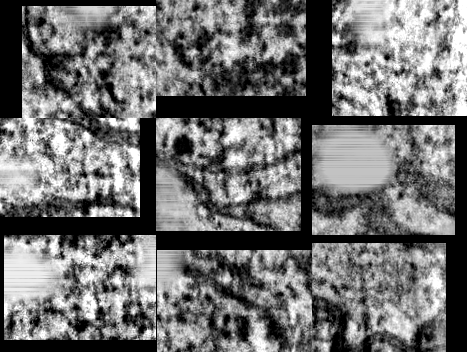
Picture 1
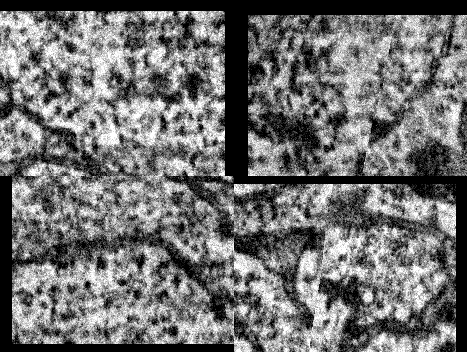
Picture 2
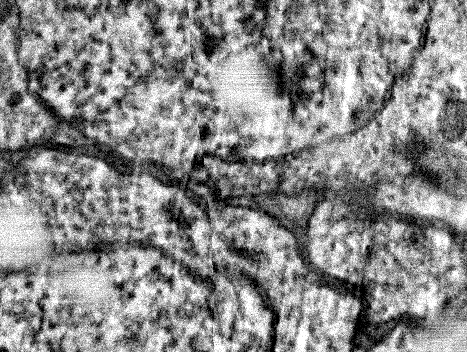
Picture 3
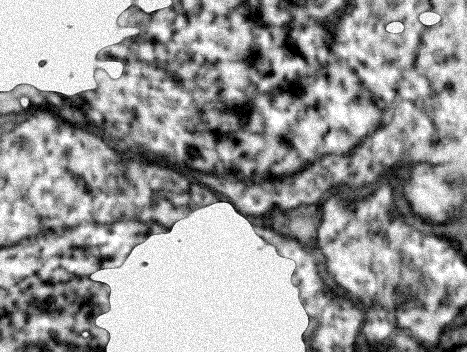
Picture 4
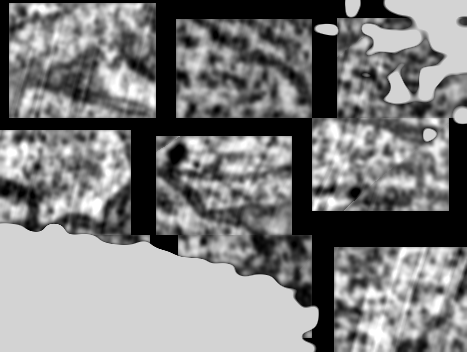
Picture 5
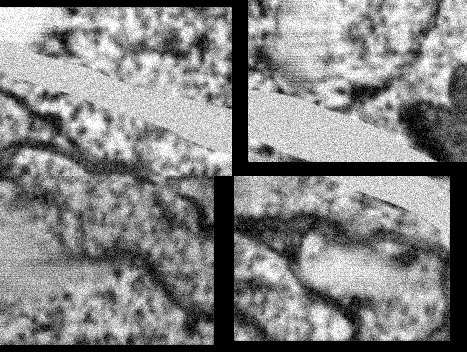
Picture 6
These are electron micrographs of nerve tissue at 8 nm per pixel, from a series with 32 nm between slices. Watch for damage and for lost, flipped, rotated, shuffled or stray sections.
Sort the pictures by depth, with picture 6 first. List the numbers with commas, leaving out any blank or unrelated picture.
6, 2, 3, 5, 1, 4

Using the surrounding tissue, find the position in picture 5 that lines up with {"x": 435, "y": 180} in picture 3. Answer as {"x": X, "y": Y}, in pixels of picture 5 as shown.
{"x": 140, "y": 68}

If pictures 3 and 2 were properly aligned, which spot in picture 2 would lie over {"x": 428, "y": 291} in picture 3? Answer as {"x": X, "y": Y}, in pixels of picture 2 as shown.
{"x": 413, "y": 293}

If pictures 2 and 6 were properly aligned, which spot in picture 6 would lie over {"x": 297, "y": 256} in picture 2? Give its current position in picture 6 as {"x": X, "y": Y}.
{"x": 301, "y": 236}

